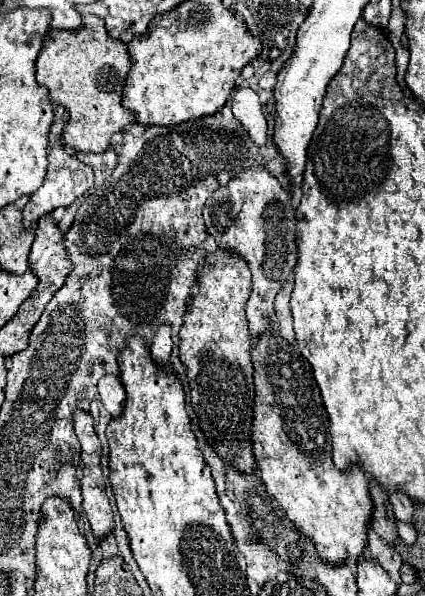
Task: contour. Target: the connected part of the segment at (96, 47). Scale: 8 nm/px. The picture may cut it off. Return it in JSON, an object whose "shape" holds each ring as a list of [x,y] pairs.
{"shape":[[[84,16],[82,30],[50,30],[42,52],[36,60],[36,80],[40,86],[48,86],[52,104],[60,104],[70,112],[70,122],[64,126],[64,144],[76,152],[106,152],[110,148],[110,136],[124,132],[124,128],[136,122],[134,112],[122,106],[122,94],[126,76],[130,70],[130,56],[122,40],[110,38],[104,26],[104,20],[98,16]]]}

